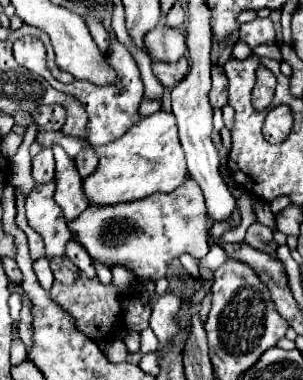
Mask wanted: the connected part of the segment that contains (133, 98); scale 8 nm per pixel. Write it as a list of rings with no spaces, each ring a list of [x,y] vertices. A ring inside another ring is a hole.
[[[110,33],[110,47],[108,47],[108,53],[104,53],[104,59],[106,63],[116,71],[118,75],[118,81],[108,85],[108,87],[100,87],[100,85],[94,85],[94,83],[88,83],[85,80],[74,80],[74,83],[70,85],[64,85],[60,81],[56,81],[48,69],[46,69],[46,53],[44,53],[44,45],[40,43],[40,77],[44,77],[54,89],[58,91],[64,91],[72,97],[76,97],[86,113],[88,113],[88,123],[86,123],[86,139],[92,147],[98,147],[98,145],[106,145],[110,141],[116,141],[118,137],[122,137],[136,121],[140,121],[140,115],[138,115],[138,105],[144,97],[144,85],[142,85],[142,79],[140,79],[140,71],[138,71],[138,65],[134,61],[134,57],[130,55],[130,51],[116,39],[114,33]]]

